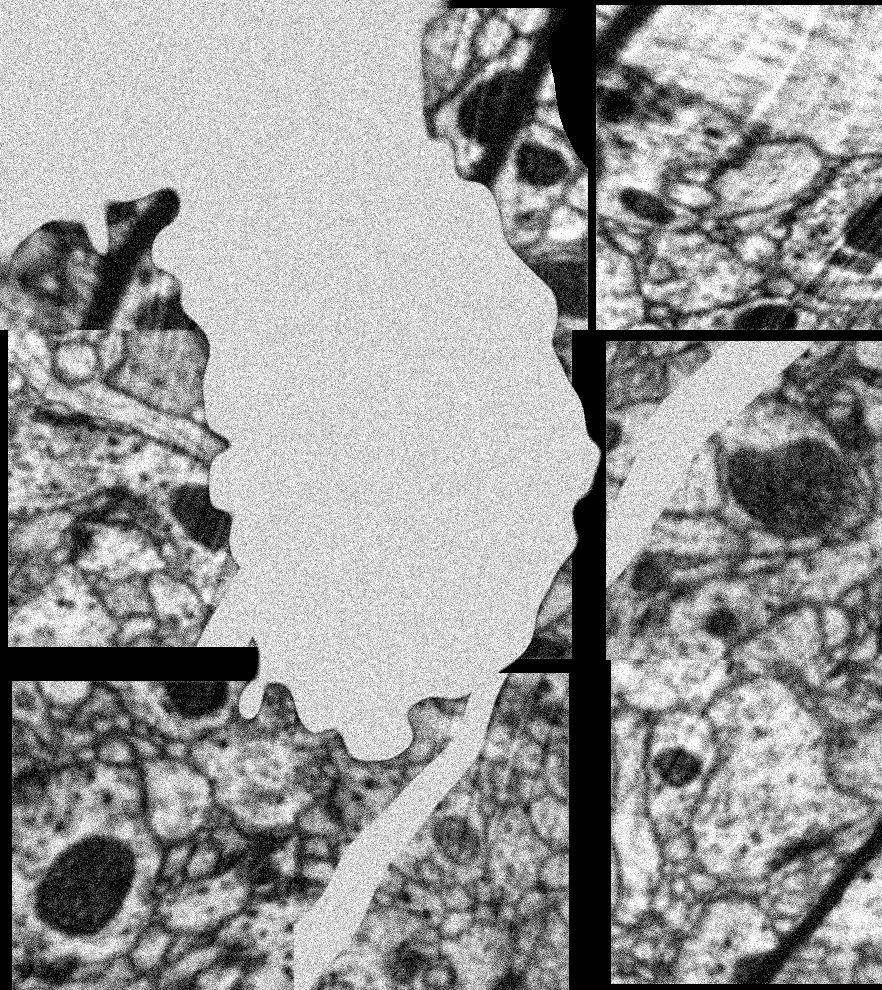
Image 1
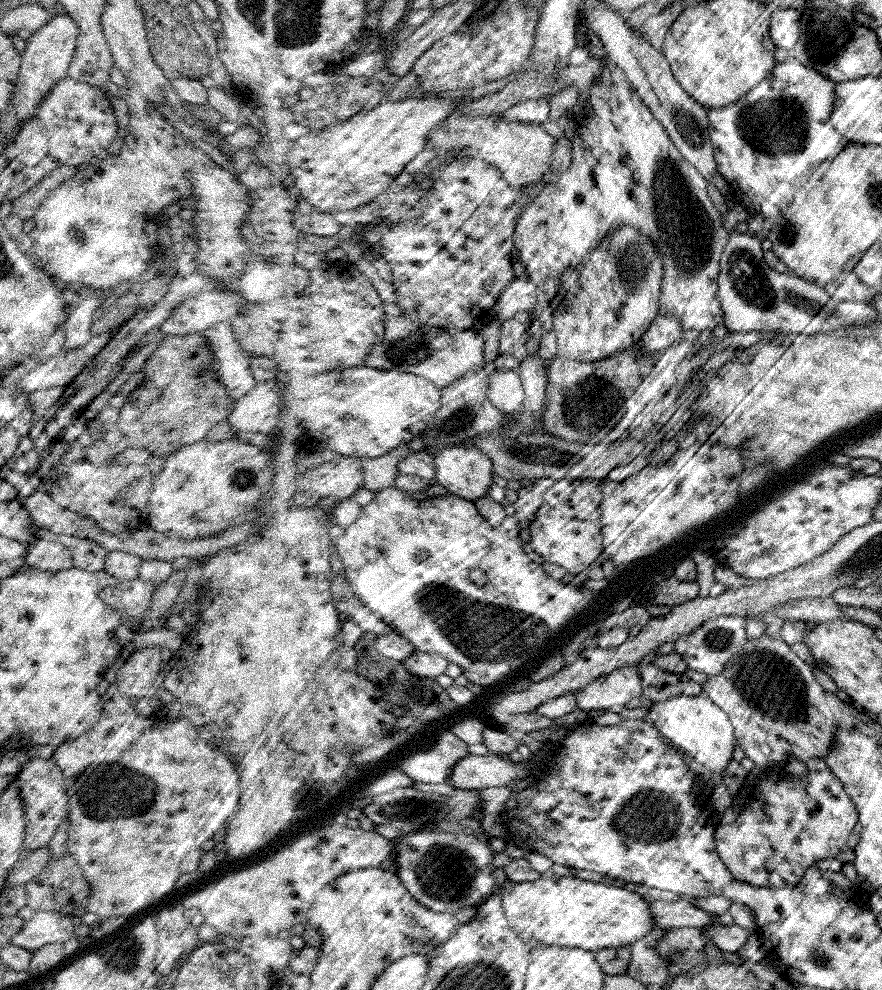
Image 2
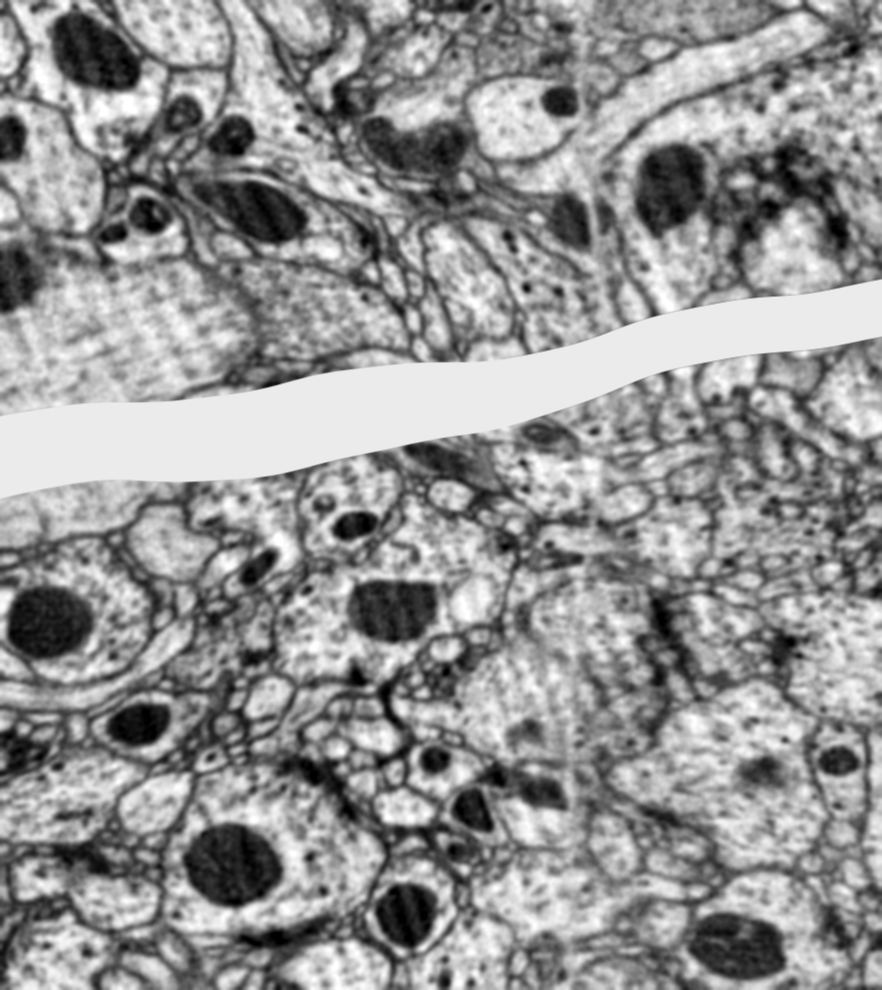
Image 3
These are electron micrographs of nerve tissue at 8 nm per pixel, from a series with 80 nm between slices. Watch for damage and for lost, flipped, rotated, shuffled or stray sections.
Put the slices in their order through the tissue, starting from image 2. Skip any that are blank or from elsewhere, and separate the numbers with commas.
2, 3, 1

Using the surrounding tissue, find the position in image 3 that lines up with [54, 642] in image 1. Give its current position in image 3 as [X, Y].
[856, 424]

